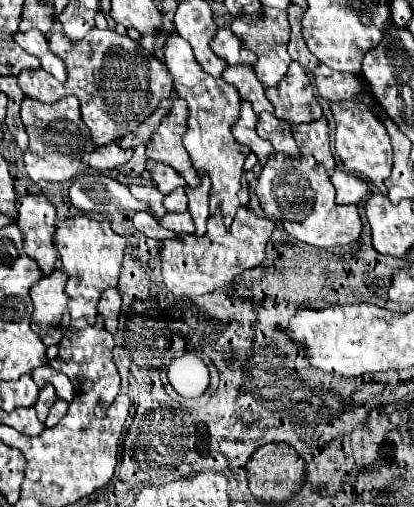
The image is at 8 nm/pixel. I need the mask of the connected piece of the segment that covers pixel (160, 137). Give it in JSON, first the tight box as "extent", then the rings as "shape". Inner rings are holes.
{"extent":[147,99,199,187],"shape":[[[175,99],[169,107],[169,115],[161,121],[159,129],[151,135],[147,143],[147,155],[155,161],[171,165],[189,187],[199,185],[199,173],[195,171],[189,153],[183,147],[183,135],[187,131],[189,105],[183,99]]]}

